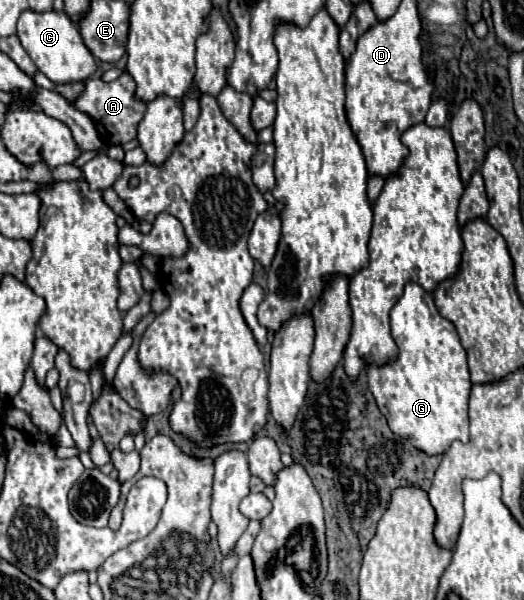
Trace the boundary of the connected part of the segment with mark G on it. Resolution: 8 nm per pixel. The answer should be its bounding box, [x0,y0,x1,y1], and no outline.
[367,283,471,455]

